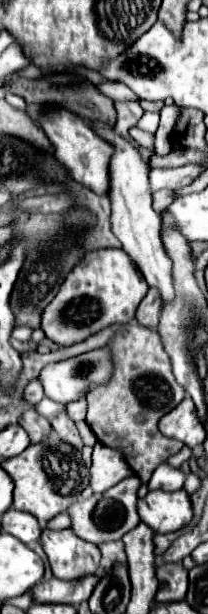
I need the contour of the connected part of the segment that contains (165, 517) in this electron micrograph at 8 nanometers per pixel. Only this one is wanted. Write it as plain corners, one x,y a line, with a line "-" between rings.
149,491
137,501
137,511
155,533
171,533
191,521
191,503
185,491

